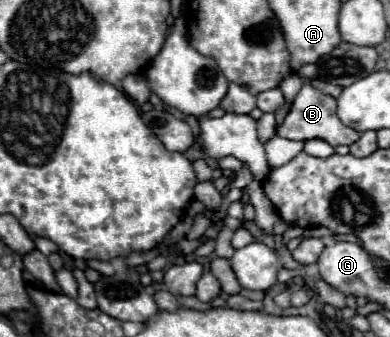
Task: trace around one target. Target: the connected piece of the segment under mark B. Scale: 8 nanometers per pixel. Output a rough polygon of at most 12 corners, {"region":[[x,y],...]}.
{"region":[[304,82],[276,134],[350,146],[336,98]]}

